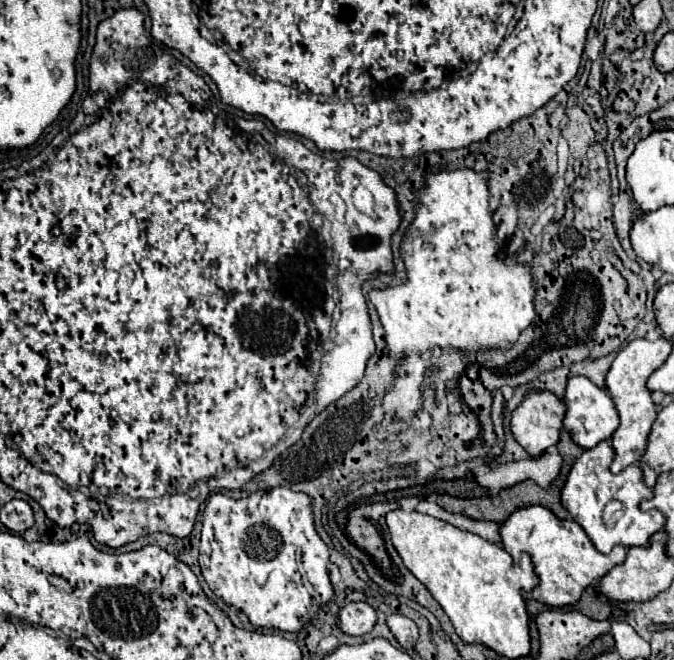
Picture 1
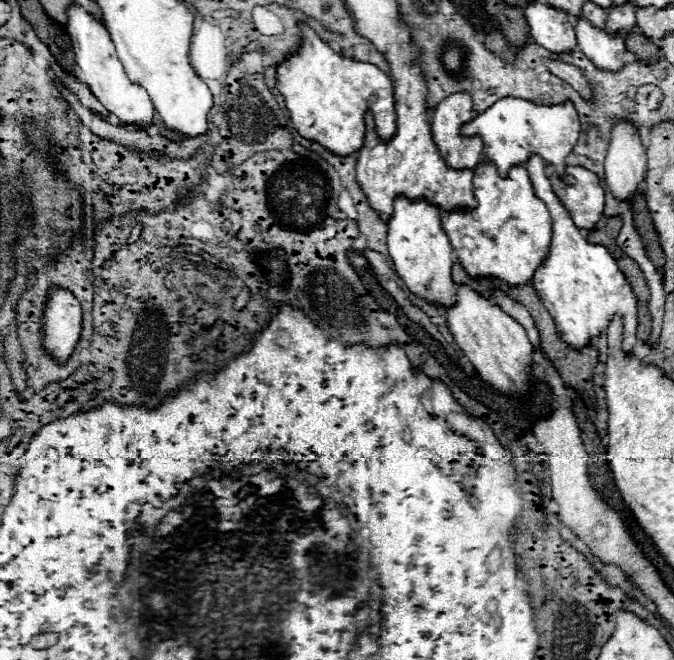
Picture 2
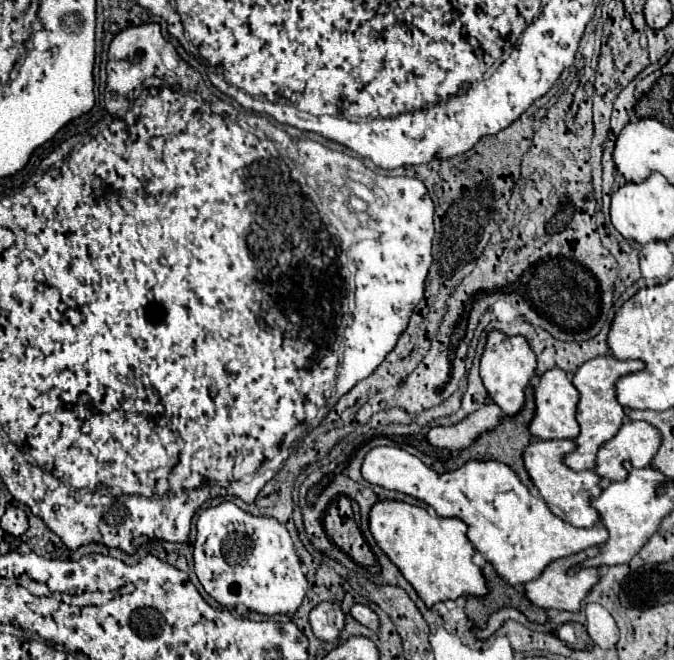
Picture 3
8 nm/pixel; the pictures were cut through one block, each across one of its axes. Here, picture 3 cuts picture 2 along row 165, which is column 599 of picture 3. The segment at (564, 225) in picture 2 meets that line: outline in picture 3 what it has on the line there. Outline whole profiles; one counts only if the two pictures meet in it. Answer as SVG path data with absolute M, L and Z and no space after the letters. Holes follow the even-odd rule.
M376 446L364 456L362 476L370 484L426 502L442 518L460 518L468 526L468 540L474 548L494 566L500 578L512 586L536 580L552 560L576 554L588 546L604 544L608 538L606 528L600 524L576 528L554 516L542 498L532 496L518 476L496 460L468 460L462 468L436 474L402 448Z

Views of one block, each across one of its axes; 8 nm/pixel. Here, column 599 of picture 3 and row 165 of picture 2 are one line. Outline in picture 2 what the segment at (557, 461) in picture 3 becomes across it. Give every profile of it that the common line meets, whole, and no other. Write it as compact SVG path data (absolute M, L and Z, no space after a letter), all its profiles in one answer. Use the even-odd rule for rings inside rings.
M480 160L480 164L474 168L474 196L478 206L472 210L452 210L442 218L444 232L450 238L450 244L466 268L466 272L474 278L498 278L504 284L526 284L532 280L534 270L540 266L542 258L548 252L550 236L552 236L552 224L550 214L544 206L544 202L534 194L532 180L524 166L512 166L506 176L500 176L496 166L490 160Z

